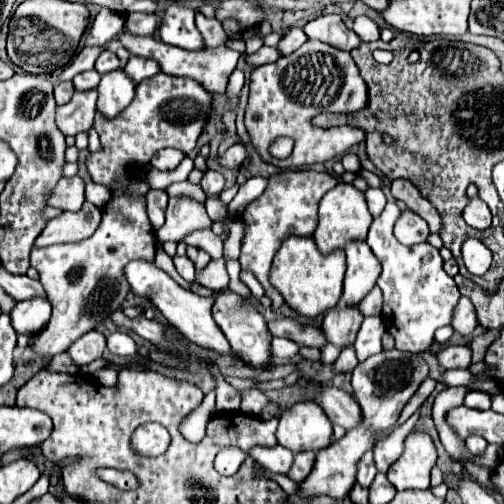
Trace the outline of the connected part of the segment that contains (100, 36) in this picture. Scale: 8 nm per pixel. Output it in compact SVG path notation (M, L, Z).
M103 8L95 16L93 26L87 32L85 46L105 46L105 44L109 44L121 32L123 24L125 24L125 18L119 16L119 12L111 12L111 10Z

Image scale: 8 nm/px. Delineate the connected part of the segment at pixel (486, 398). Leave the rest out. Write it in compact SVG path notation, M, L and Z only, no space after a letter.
M473 390L467 394L465 406L475 408L475 410L487 410L487 408L491 408L491 394L481 392L481 390Z

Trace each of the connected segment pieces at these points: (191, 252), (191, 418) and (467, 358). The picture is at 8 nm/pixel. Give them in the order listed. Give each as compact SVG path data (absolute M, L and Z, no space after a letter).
M187 246L187 258L195 264L197 270L203 270L209 262L211 262L211 256L199 248L193 248L193 246Z
M215 391L209 392L201 406L197 410L193 410L181 424L181 434L189 440L189 442L201 442L205 438L205 428L207 422L211 420L211 416L215 412L216 393Z
M445 346L435 356L443 370L469 368L469 364L471 364L471 348L469 346Z

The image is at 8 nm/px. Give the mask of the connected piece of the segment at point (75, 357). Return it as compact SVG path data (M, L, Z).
M95 330L95 332L87 332L87 336L83 336L83 340L77 340L67 352L73 364L83 366L101 358L103 350L105 350L105 336Z

